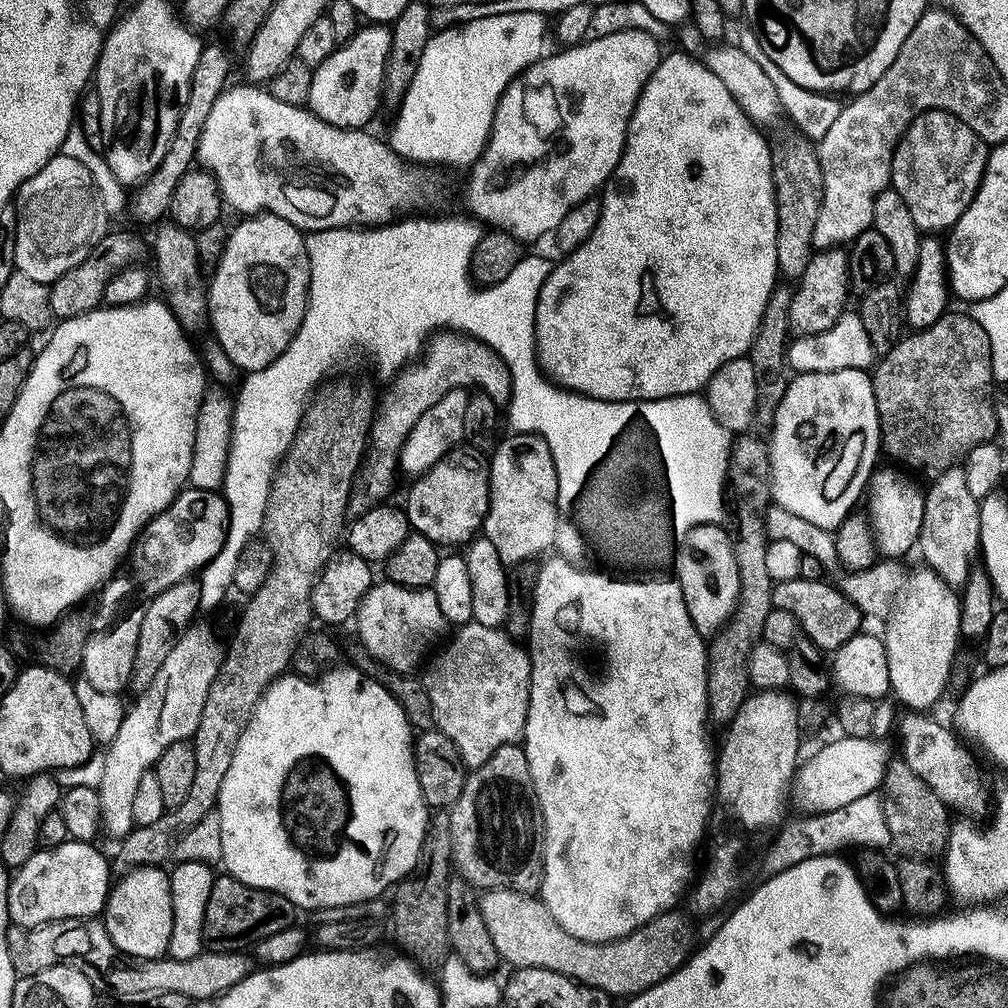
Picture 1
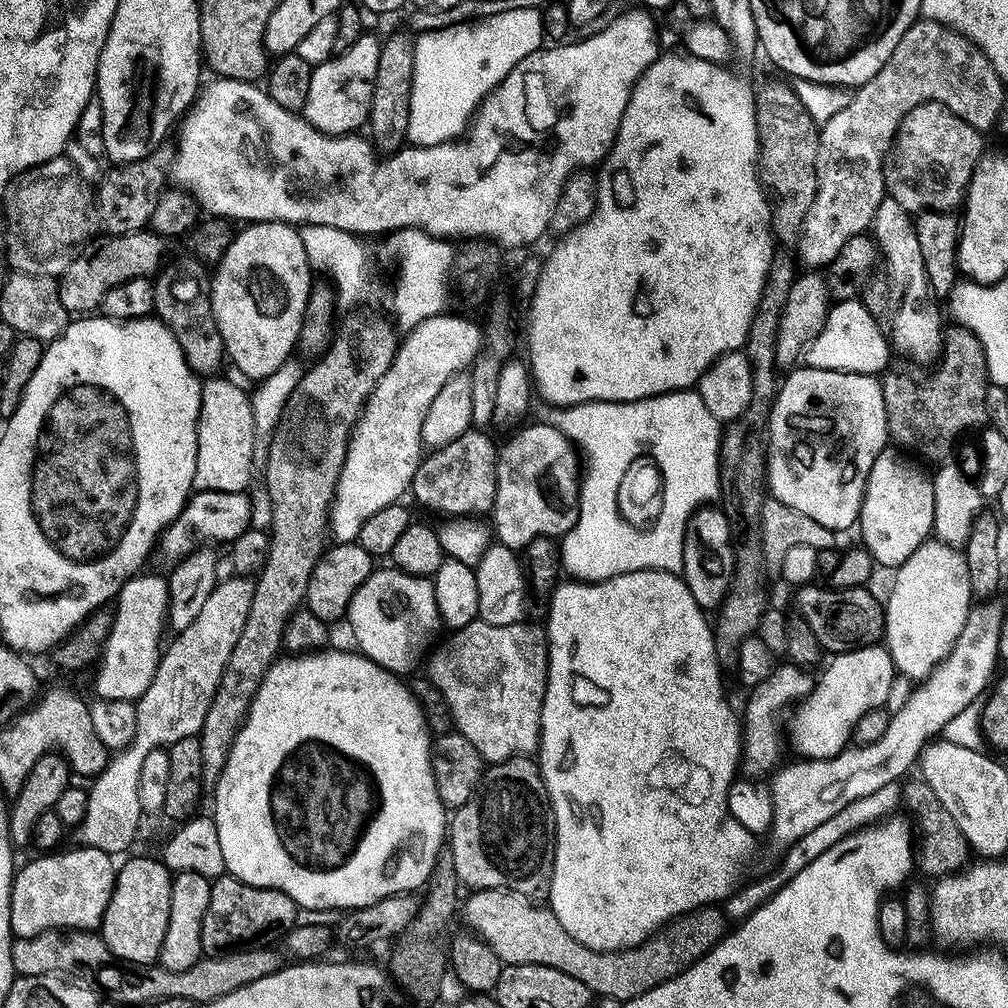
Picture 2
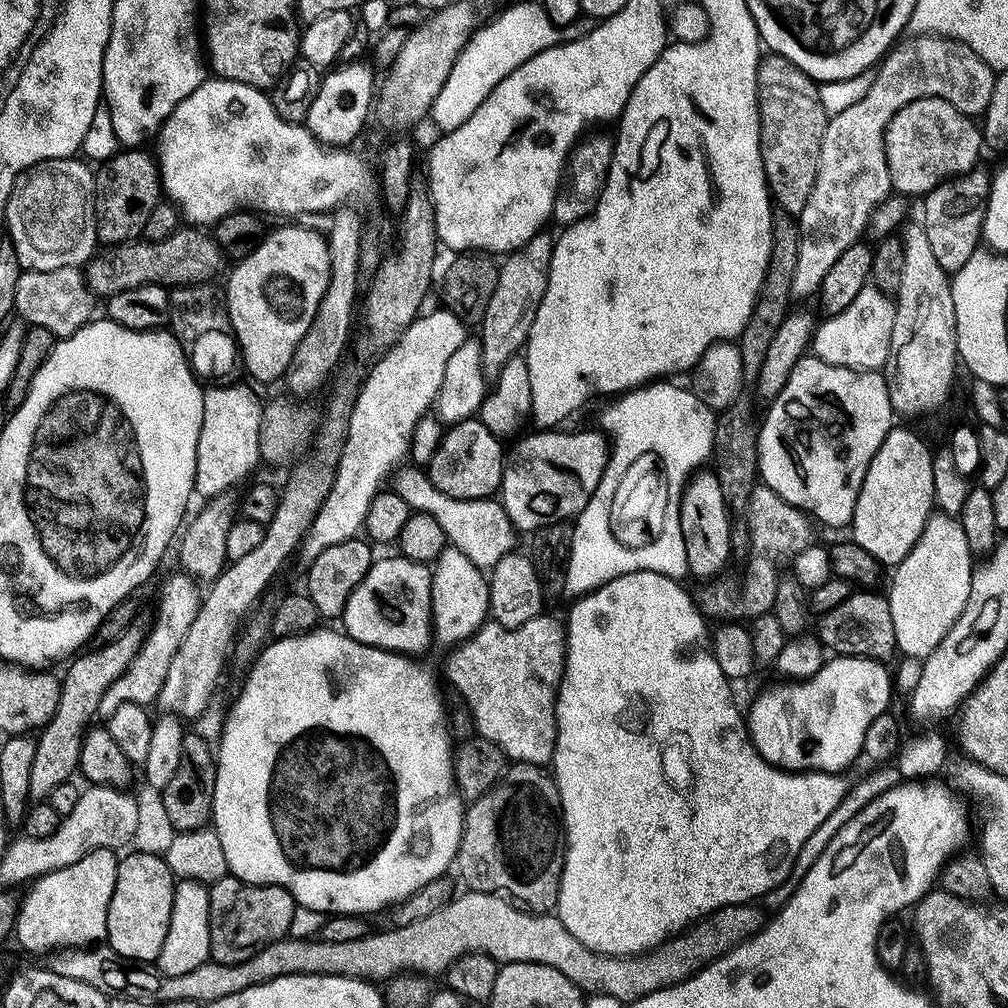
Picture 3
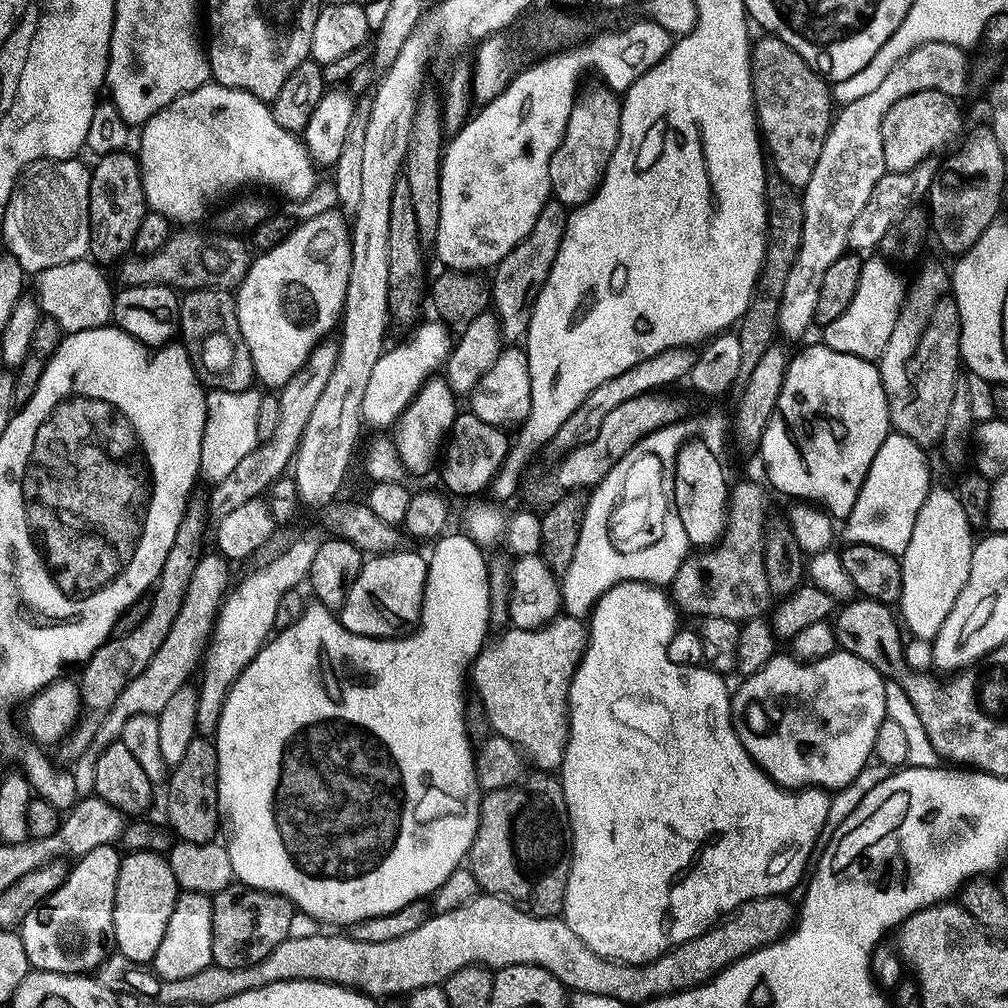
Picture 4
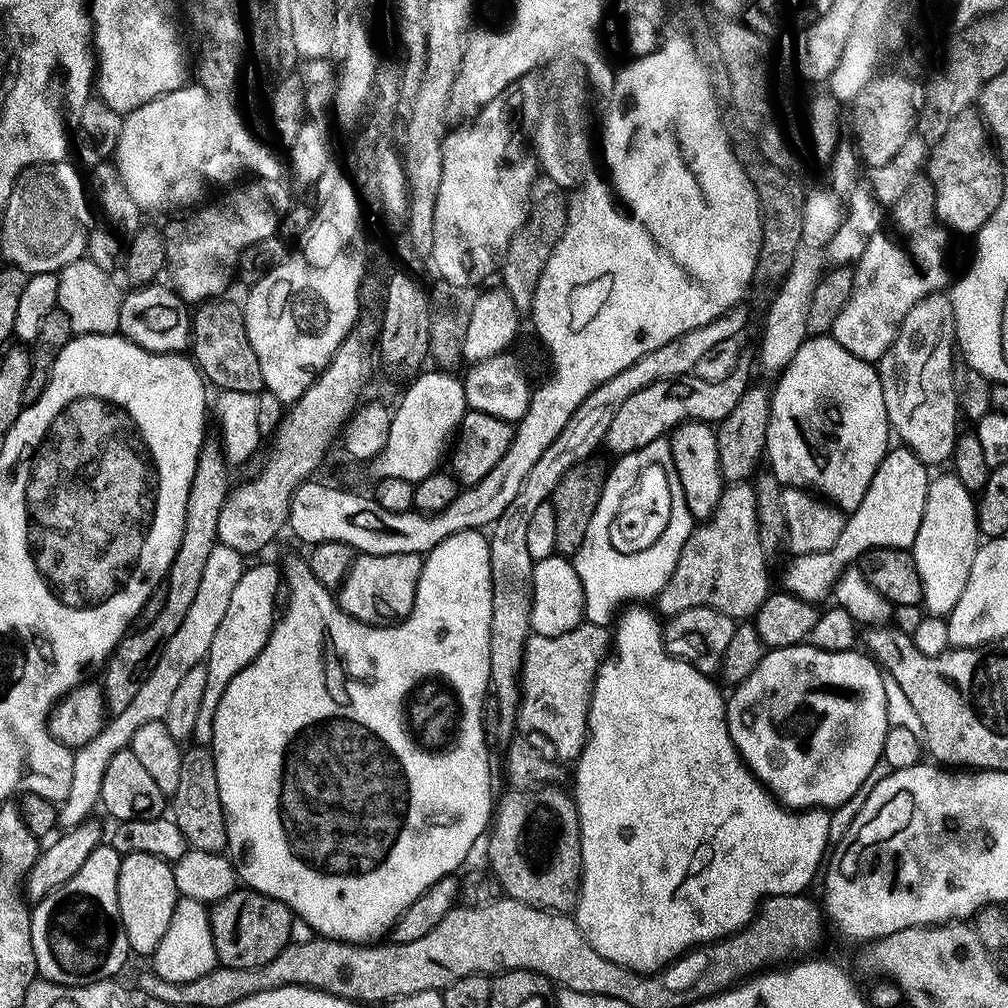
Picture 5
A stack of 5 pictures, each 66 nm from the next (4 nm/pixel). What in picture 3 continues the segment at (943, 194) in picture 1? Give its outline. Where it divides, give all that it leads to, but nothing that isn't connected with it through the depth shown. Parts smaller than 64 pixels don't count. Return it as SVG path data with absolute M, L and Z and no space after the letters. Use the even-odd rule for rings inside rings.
M937 96L918 98L890 118L884 135L892 187L905 197L923 198L940 184L977 167L980 147L983 149L985 144L981 125L973 117L962 114L958 106L950 106L948 100Z

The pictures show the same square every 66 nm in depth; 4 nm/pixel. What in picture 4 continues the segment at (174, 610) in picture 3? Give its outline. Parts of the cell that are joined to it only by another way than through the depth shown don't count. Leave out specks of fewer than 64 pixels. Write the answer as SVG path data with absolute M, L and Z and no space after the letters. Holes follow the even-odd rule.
M219 554L201 555L194 574L190 578L188 592L184 595L182 610L178 610L178 618L174 618L174 626L170 626L170 632L166 634L166 640L158 646L158 652L154 654L152 661L138 678L134 678L118 694L114 706L100 722L100 728L96 732L95 743L103 746L119 741L122 726L134 714L150 714L156 716L166 702L170 702L170 697L174 695L174 690L185 687L188 674L196 664L196 658L201 657L206 644L206 637L212 631L213 621L225 600L229 591L228 568L229 561Z

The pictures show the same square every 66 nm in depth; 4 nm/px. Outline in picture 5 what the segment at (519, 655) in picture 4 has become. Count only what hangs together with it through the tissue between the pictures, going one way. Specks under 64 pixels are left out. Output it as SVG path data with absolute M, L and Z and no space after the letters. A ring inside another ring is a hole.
M582 622L574 630L557 636L528 637L524 646L524 660L520 670L519 727L544 736L561 761L572 762L588 741L588 703L592 700L592 683L596 673L610 652L610 632L603 624Z

